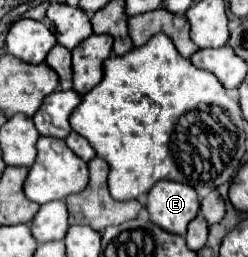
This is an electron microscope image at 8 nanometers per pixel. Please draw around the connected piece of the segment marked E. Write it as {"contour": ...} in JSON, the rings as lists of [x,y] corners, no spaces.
{"contour":[[[158,180],[148,192],[146,210],[156,226],[184,236],[188,222],[198,214],[198,196],[188,184]]]}

